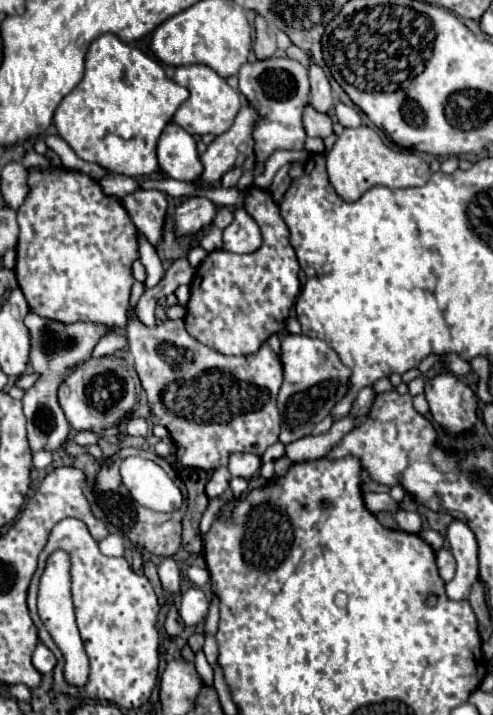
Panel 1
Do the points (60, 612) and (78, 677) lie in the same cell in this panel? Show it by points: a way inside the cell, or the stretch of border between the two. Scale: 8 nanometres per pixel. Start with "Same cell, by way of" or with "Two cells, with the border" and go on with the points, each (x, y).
Same cell, by way of (71, 645)

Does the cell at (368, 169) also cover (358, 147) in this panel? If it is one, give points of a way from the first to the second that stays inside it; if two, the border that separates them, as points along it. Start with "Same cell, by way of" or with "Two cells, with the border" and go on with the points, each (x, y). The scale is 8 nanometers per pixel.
Same cell, by way of (359, 159)

